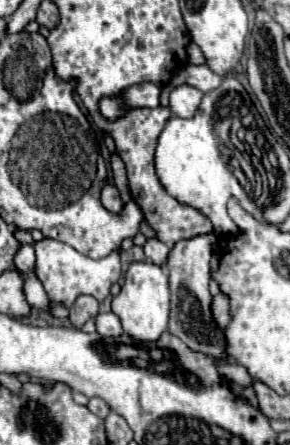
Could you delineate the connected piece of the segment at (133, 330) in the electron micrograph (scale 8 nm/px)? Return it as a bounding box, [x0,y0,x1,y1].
[112,261,170,341]

